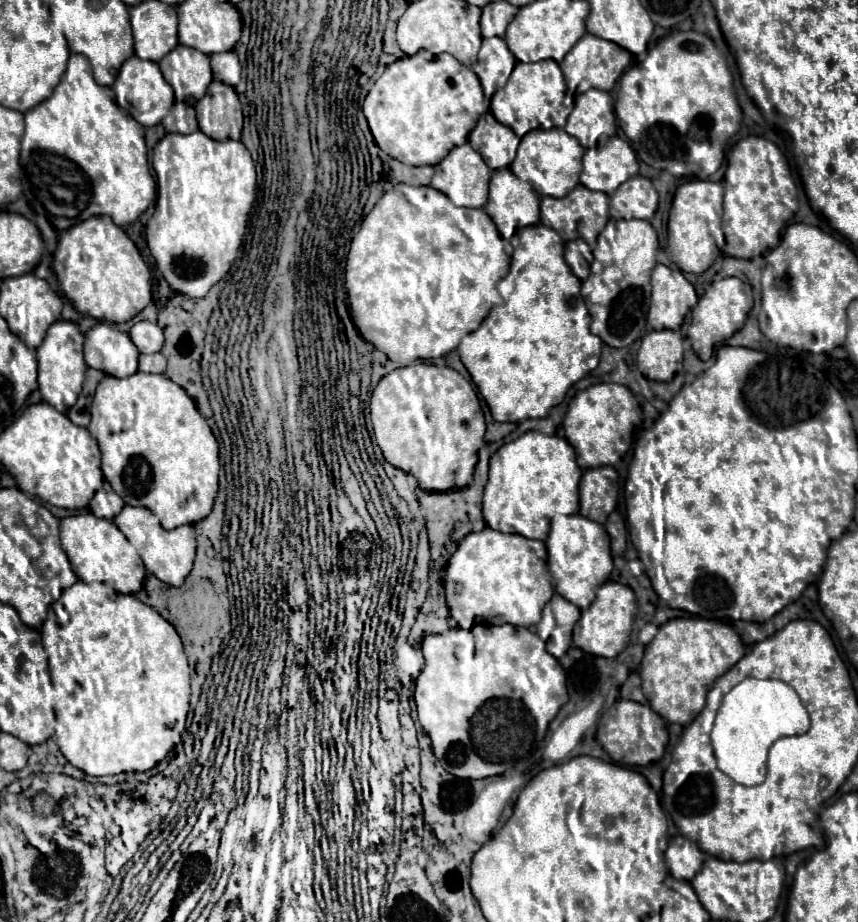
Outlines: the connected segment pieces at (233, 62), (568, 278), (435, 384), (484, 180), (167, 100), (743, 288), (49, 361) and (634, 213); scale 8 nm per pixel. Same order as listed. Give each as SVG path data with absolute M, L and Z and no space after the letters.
M228 50L220 54L212 54L210 60L212 60L214 80L220 80L230 86L236 86L240 82L240 62L238 62L236 52Z
M534 224L520 228L510 239L513 246L510 272L500 280L498 292L504 304L494 306L476 332L462 338L458 346L460 360L496 422L522 422L526 418L544 418L552 406L558 406L568 388L598 366L602 340L590 332L590 314L580 296L580 280L564 262L564 242L556 230Z
M414 362L410 366L396 368L374 388L370 398L370 414L374 436L386 462L406 474L412 474L422 490L446 492L452 488L464 488L472 482L478 450L485 444L486 422L472 384L460 372L448 366L426 362Z
M458 146L454 148L438 166L436 166L436 174L430 182L432 188L444 192L456 206L464 206L464 208L482 208L488 202L488 180L490 180L490 170L484 164L482 156L470 146Z
M132 56L126 60L118 72L118 78L114 82L114 92L116 92L116 102L122 110L126 110L136 122L142 126L156 126L172 108L174 104L174 90L172 86L162 78L162 72L156 62L140 60L138 56Z
M724 278L714 282L696 308L691 311L691 324L688 328L687 338L692 340L694 352L702 358L708 360L714 352L714 344L728 340L736 330L740 330L746 322L746 316L753 307L753 294L749 284L740 280L740 278Z
M56 320L52 328L48 328L44 342L40 348L36 348L38 356L38 386L42 400L52 404L58 412L68 412L72 404L76 404L78 394L82 392L82 382L84 374L88 370L84 356L82 356L82 346L84 346L84 334L74 322L66 320Z
M632 176L632 180L620 184L620 188L610 196L610 216L616 220L650 220L656 212L656 206L658 192L644 176Z

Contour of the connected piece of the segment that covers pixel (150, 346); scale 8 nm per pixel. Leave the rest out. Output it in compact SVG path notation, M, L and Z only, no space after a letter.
M136 322L130 330L130 338L142 354L160 352L164 346L164 332L154 322Z

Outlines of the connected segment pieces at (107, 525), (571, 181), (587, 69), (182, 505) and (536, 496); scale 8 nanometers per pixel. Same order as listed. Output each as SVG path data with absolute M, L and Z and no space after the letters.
M92 512L76 514L60 520L59 531L61 547L82 582L104 582L122 594L136 594L142 590L146 578L144 562L112 520L96 518Z
M562 128L552 130L532 130L528 132L518 146L516 160L510 164L510 170L520 178L534 186L540 196L564 198L572 188L578 186L578 178L582 172L582 156L584 148L574 136L568 136Z
M584 34L576 46L564 56L564 60L560 62L560 68L562 68L562 74L566 78L566 86L572 94L582 94L590 88L596 88L596 90L612 90L616 80L630 68L634 56L620 48L618 44L612 44L610 40L602 40L594 34Z
M136 372L128 378L114 378L114 376L106 376L94 394L91 406L90 406L91 421L88 424L88 430L90 434L98 440L98 446L100 446L100 452L102 452L102 472L104 478L112 484L114 492L130 506L144 506L148 510L152 510L158 518L160 518L160 524L166 528L166 530L172 530L172 528L178 528L182 524L196 524L198 520L206 518L212 510L212 504L214 504L214 498L216 498L216 492L218 492L218 472L220 472L220 462L218 462L218 442L206 422L206 418L198 412L194 400L178 386L174 384L172 380L168 380L168 376L164 374L144 374L144 372Z
M536 430L522 434L518 440L504 444L490 458L490 476L484 488L482 514L492 530L520 534L524 538L546 540L548 514L546 508L554 500L570 500L570 514L579 510L579 482L582 476L576 464L574 448L558 436L546 436Z

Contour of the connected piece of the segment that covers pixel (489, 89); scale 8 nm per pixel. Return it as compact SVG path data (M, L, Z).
M484 38L482 40L482 48L478 52L478 62L472 66L472 70L482 82L486 100L490 100L494 92L504 88L514 64L516 64L516 58L508 50L508 46L502 38Z

